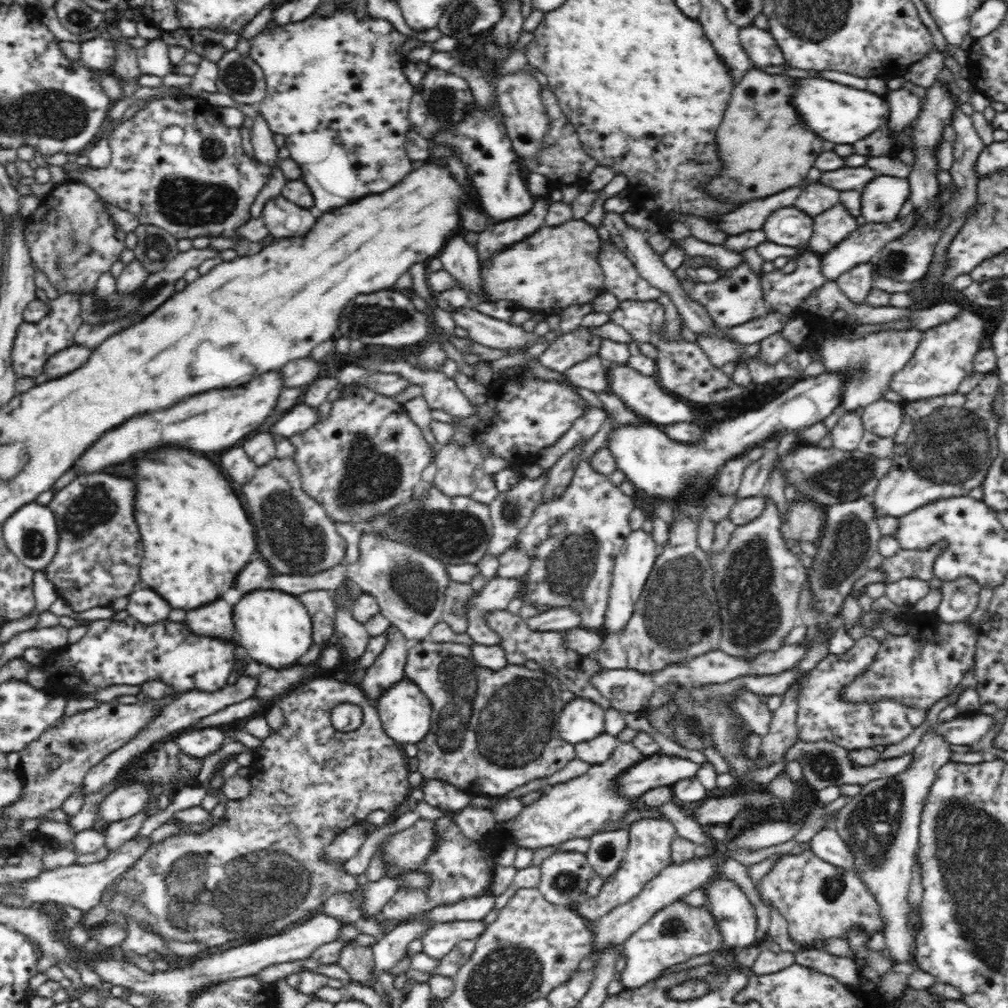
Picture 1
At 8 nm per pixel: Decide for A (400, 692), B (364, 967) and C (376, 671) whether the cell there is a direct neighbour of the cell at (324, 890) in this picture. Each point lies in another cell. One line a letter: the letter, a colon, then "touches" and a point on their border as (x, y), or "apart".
A: touches (383, 726)
B: apart
C: touches (365, 696)

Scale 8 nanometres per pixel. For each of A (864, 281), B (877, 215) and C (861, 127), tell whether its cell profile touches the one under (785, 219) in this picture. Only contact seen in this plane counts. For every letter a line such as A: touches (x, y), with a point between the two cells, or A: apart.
A: apart
B: apart
C: apart

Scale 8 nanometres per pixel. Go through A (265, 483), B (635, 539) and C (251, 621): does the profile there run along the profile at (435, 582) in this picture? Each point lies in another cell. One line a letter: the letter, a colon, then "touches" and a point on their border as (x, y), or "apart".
A: touches (311, 574)
B: apart
C: touches (285, 592)

